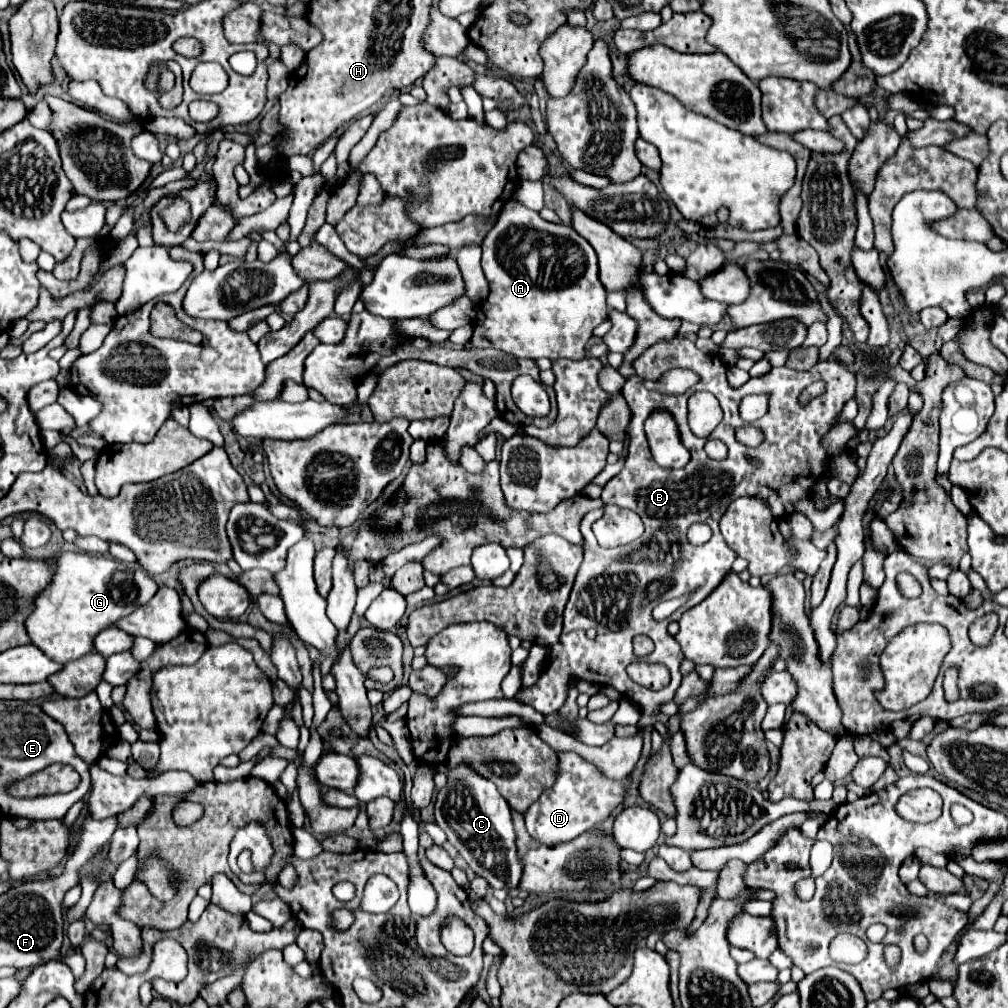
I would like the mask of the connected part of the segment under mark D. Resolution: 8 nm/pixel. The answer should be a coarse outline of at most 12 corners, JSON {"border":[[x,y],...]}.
{"border":[[573,752],[527,810],[527,832],[571,842],[611,814],[627,778]]}

